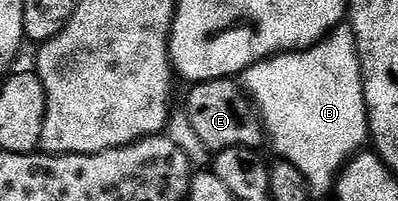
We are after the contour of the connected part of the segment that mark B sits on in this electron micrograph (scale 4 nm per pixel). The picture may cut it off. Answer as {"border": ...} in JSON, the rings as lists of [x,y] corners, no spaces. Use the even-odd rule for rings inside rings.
{"border":[[[351,26],[335,27],[324,40],[304,51],[274,55],[253,67],[247,67],[242,76],[242,87],[258,112],[267,142],[272,142],[273,149],[277,151],[275,154],[293,163],[310,185],[335,184],[344,164],[357,154],[356,135],[369,134],[364,82],[360,72],[360,58],[356,55],[356,34]]]}

